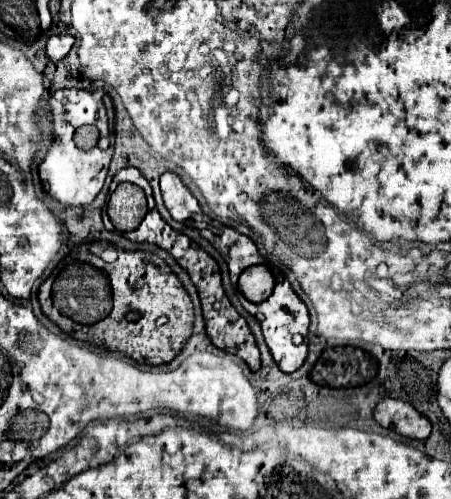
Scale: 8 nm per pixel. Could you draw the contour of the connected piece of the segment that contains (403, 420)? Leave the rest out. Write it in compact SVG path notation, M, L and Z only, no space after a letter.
M385 398L375 408L375 420L383 428L391 428L407 438L425 440L431 434L431 422L411 404L395 398Z

